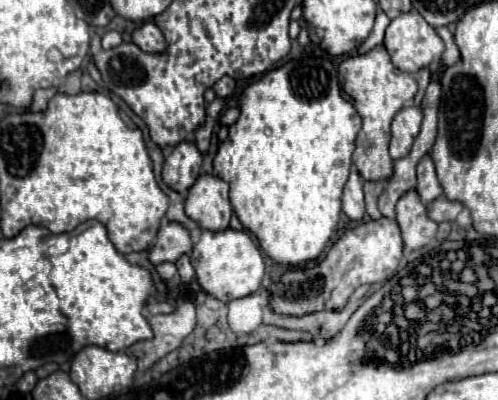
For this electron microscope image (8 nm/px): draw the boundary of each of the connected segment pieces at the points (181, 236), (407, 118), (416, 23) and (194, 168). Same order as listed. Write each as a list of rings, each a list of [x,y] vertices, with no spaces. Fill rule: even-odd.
[[[165,222],[159,228],[157,242],[151,248],[149,260],[153,266],[159,266],[163,262],[177,262],[179,256],[189,254],[191,248],[193,248],[191,236],[183,226],[177,222]]]
[[[419,106],[401,108],[391,124],[391,158],[399,160],[411,152],[413,140],[417,138],[423,122],[423,110]]]
[[[411,10],[395,20],[385,30],[383,46],[387,48],[391,62],[403,72],[417,72],[419,68],[435,64],[445,46],[437,36],[435,28],[425,22],[425,18]]]
[[[181,142],[173,148],[163,164],[163,182],[175,192],[185,192],[199,178],[199,170],[201,154],[197,146],[191,142]]]

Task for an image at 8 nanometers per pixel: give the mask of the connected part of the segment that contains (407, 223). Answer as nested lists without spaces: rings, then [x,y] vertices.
[[[417,190],[401,196],[395,212],[407,250],[417,250],[431,242],[437,232],[437,222],[427,216],[427,206],[421,202]]]

